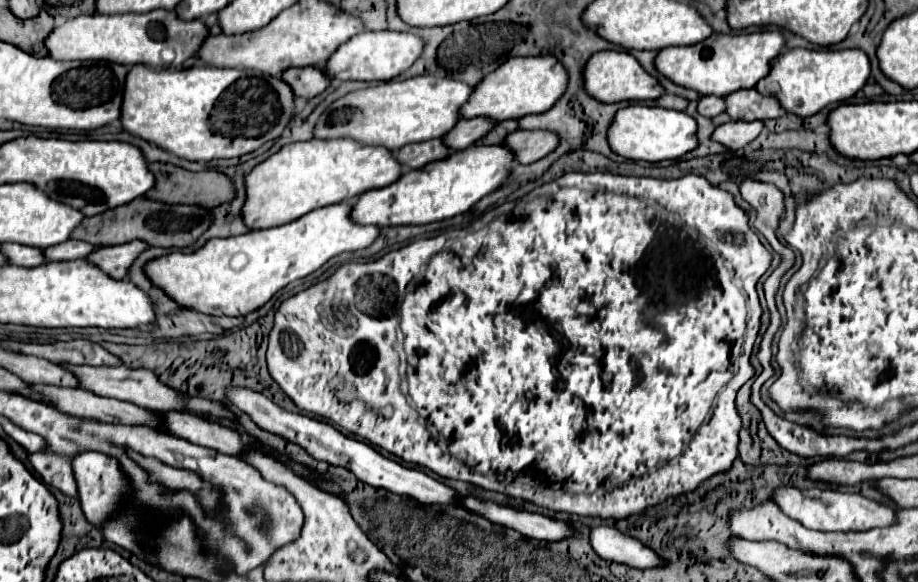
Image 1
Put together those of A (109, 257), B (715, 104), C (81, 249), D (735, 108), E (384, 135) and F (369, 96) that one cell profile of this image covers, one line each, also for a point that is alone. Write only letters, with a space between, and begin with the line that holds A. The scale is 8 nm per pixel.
A
B
C
D
E F

